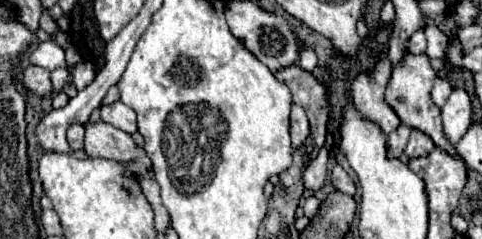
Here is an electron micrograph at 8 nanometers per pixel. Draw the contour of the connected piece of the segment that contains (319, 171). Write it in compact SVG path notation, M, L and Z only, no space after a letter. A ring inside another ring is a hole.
M323 147L319 151L319 155L307 165L305 173L303 173L303 185L309 191L319 191L325 185L325 177L327 177L327 161L329 161L329 151Z

